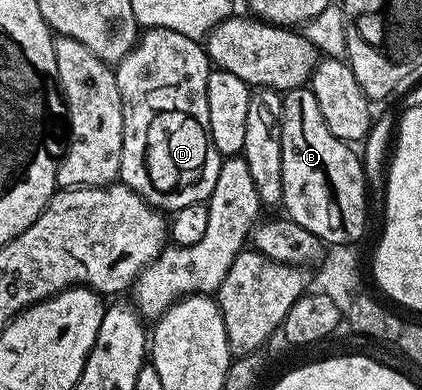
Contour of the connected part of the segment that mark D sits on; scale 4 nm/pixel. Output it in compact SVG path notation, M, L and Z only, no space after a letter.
M145 28L136 46L115 66L118 91L122 95L122 119L126 122L119 180L161 211L207 202L220 174L222 158L210 135L210 111L206 103L210 62L205 46L196 40L195 36L187 37L178 31Z

